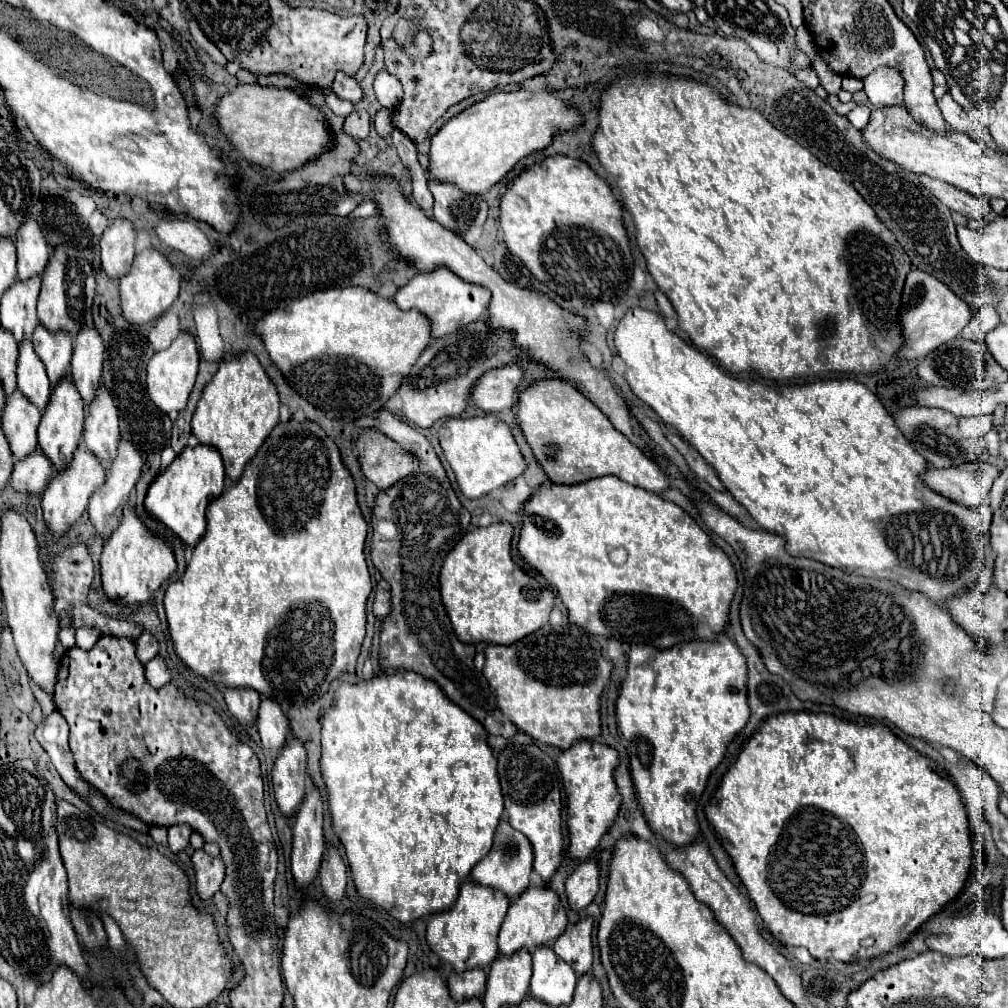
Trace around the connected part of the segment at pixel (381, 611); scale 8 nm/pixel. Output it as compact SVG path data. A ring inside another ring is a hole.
M382 579L376 587L376 599L374 599L374 615L376 617L386 617L390 613L390 585ZM386 587L388 587L388 607L386 607Z

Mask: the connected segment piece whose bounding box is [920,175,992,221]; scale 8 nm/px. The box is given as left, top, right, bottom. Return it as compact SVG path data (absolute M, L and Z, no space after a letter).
M920 175L920 183L938 199L942 201L948 209L968 217L968 219L974 219L974 221L982 221L986 217L992 215L992 209L990 209L990 201L986 197L972 197L970 193L964 193L948 183L942 183L942 181L936 181L928 175Z

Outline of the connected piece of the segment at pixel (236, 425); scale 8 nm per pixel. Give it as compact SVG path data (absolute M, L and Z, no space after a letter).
M240 351L226 357L212 375L212 381L204 387L192 417L192 431L198 437L198 443L214 445L220 451L230 481L240 477L246 461L252 459L252 453L260 449L264 437L268 437L272 425L276 425L278 405L276 385L252 351Z

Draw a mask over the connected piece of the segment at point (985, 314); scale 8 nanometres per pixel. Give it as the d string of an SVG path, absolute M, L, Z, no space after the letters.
M984 305L984 307L980 307L974 313L972 321L962 329L960 337L972 339L972 341L980 341L980 339L984 339L998 325L1000 325L1000 317L998 317L996 309L992 305Z

